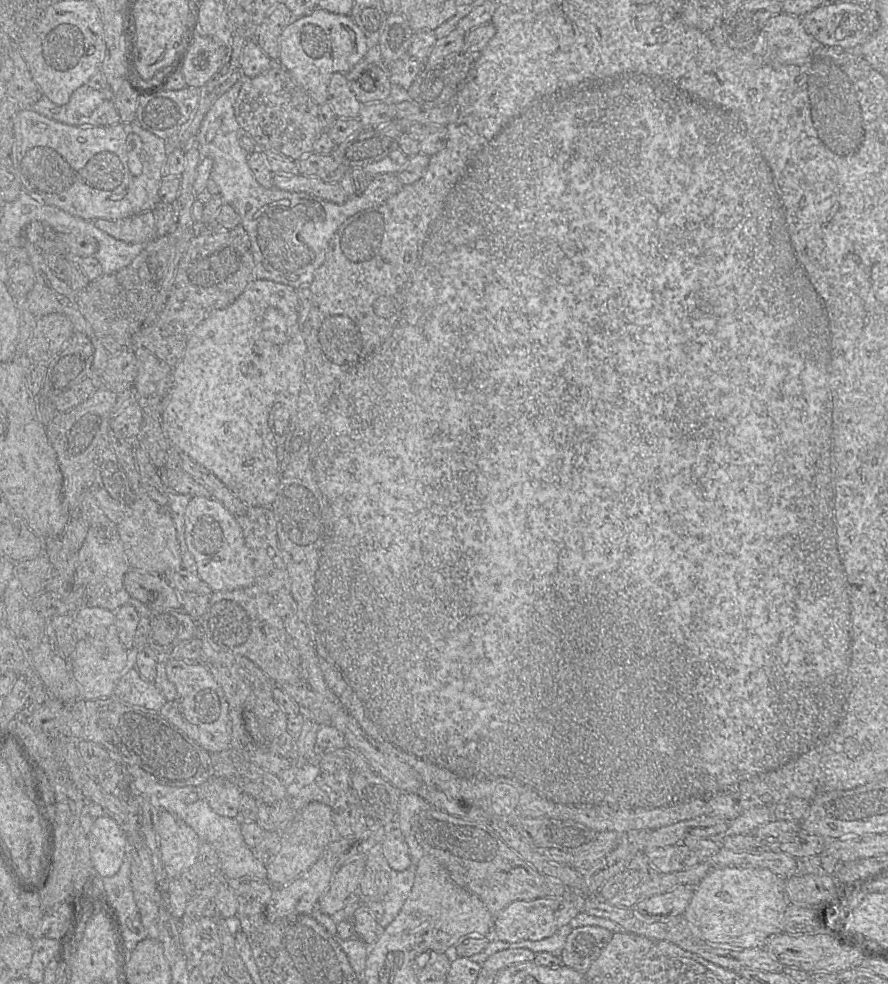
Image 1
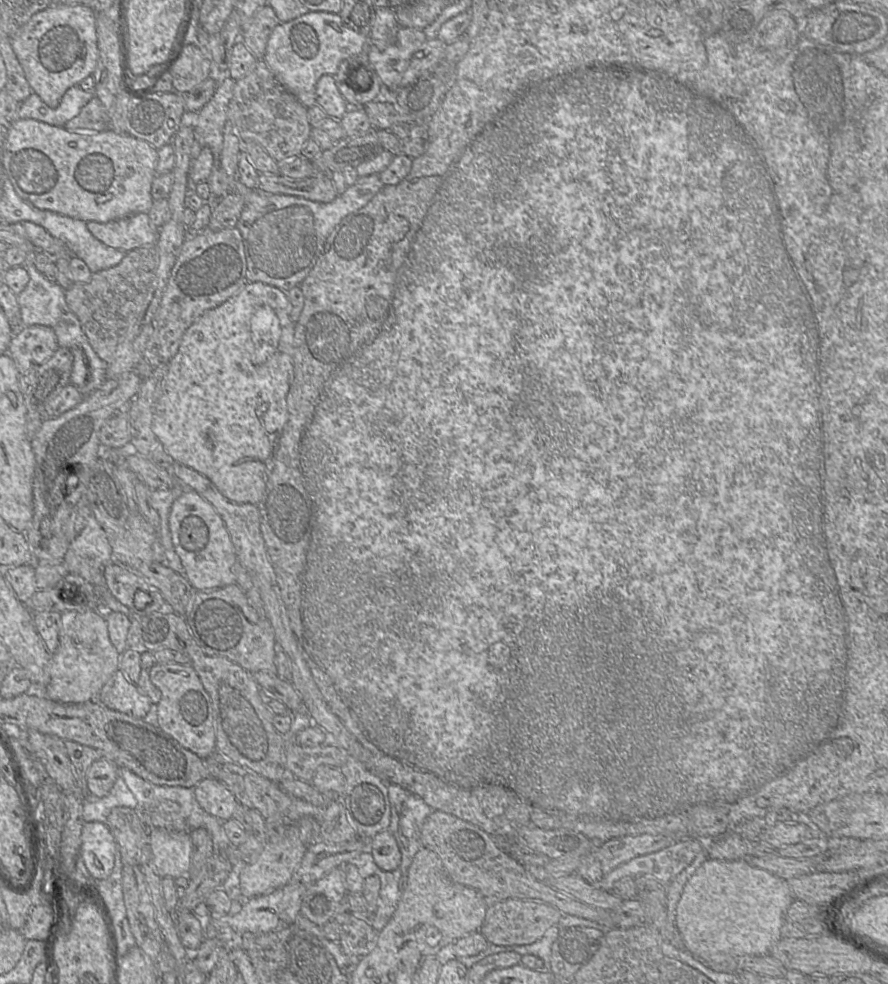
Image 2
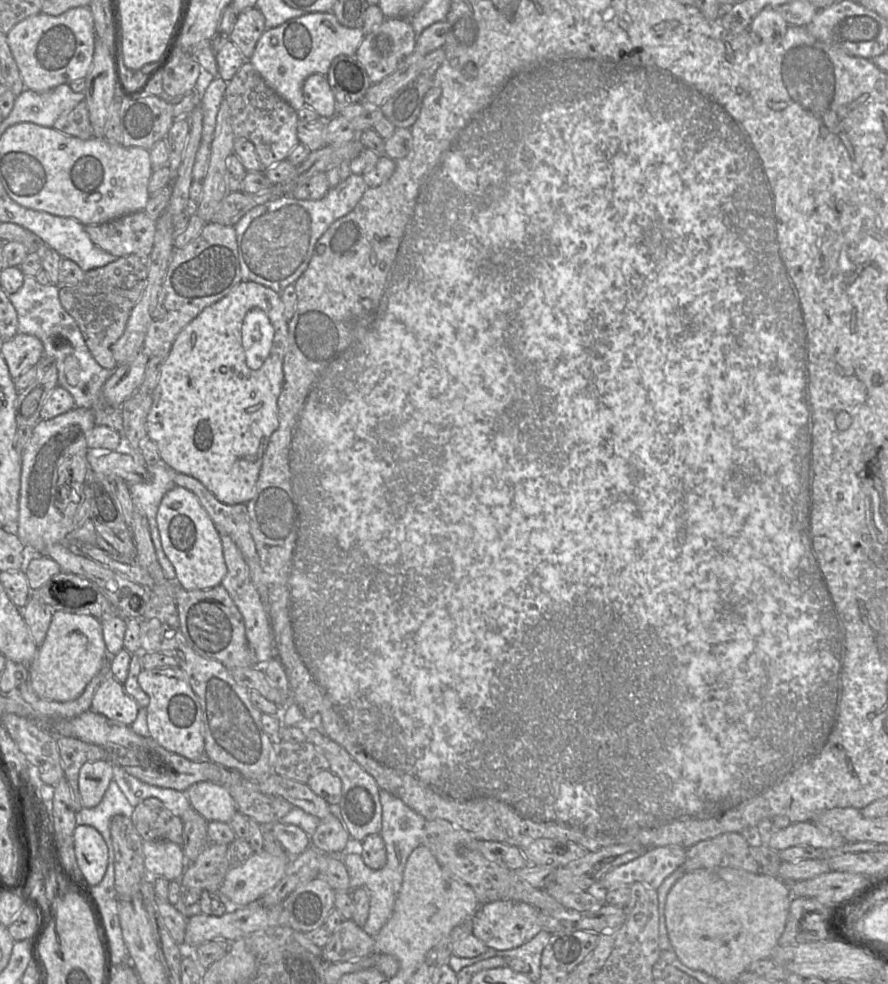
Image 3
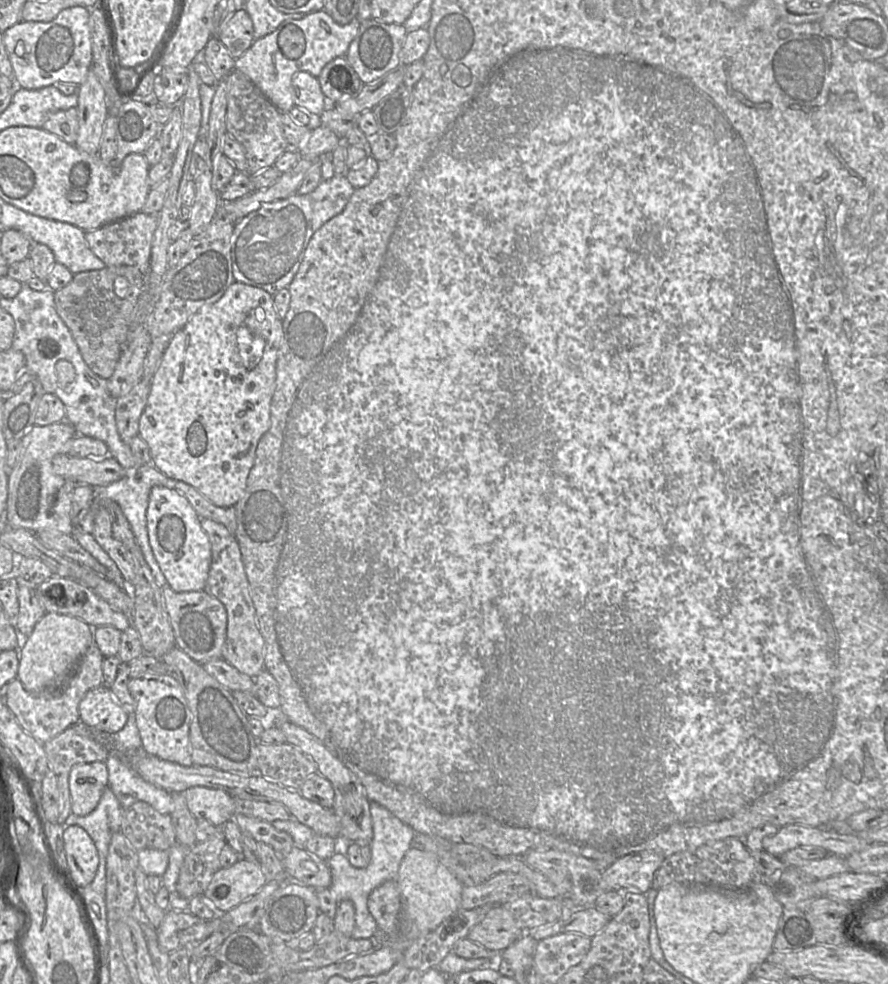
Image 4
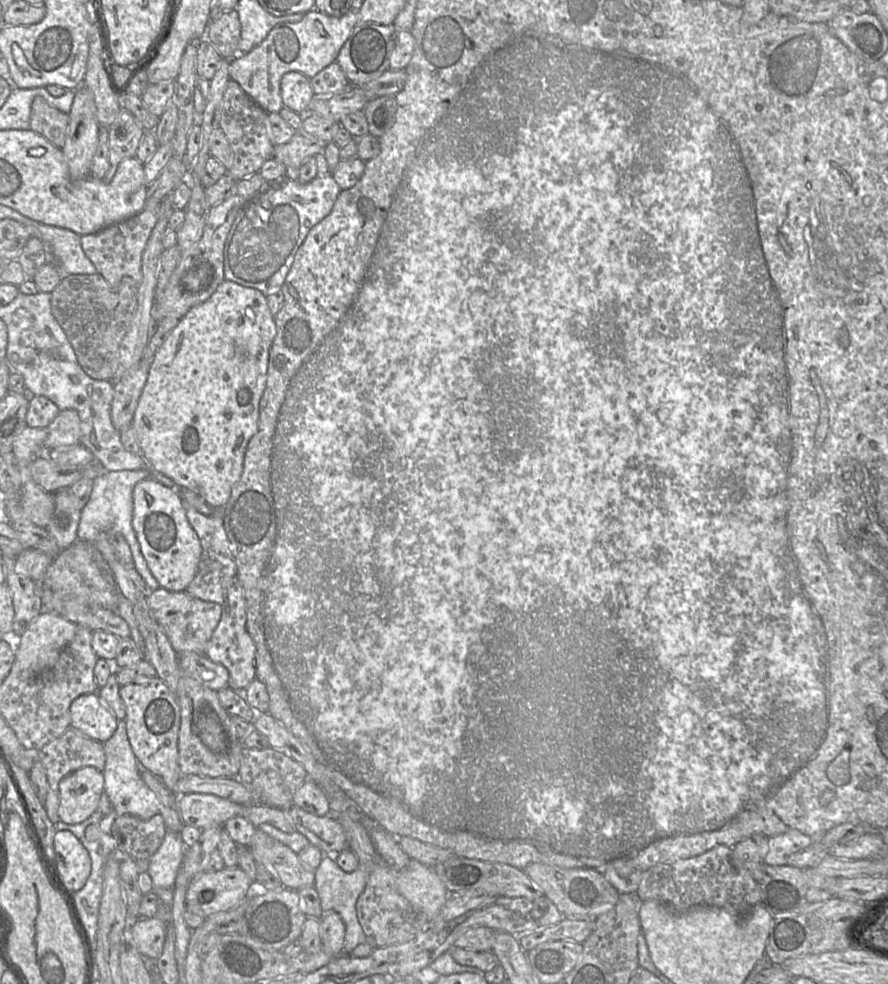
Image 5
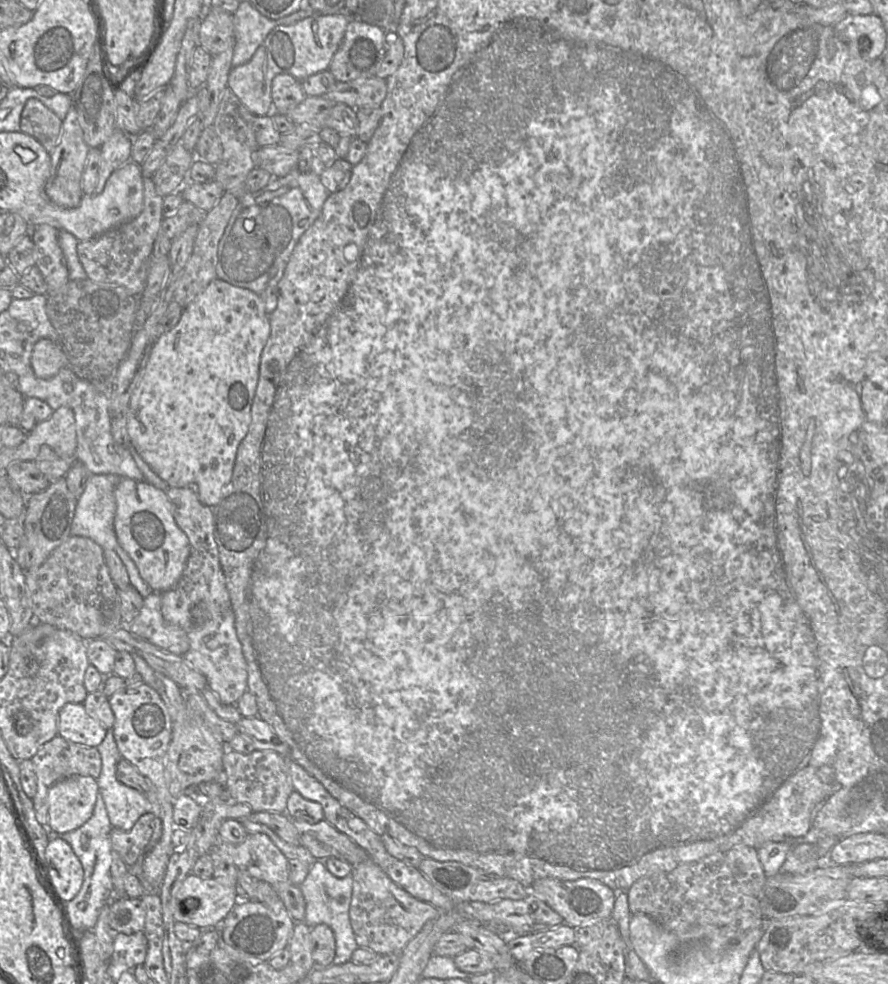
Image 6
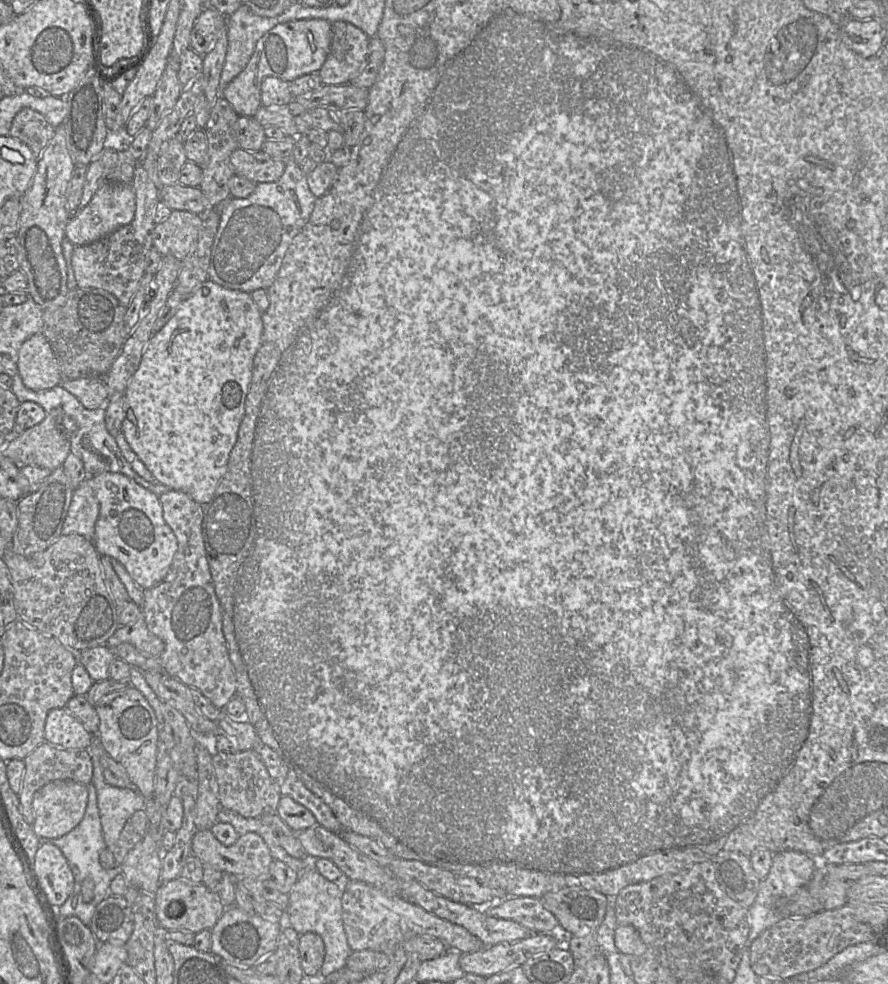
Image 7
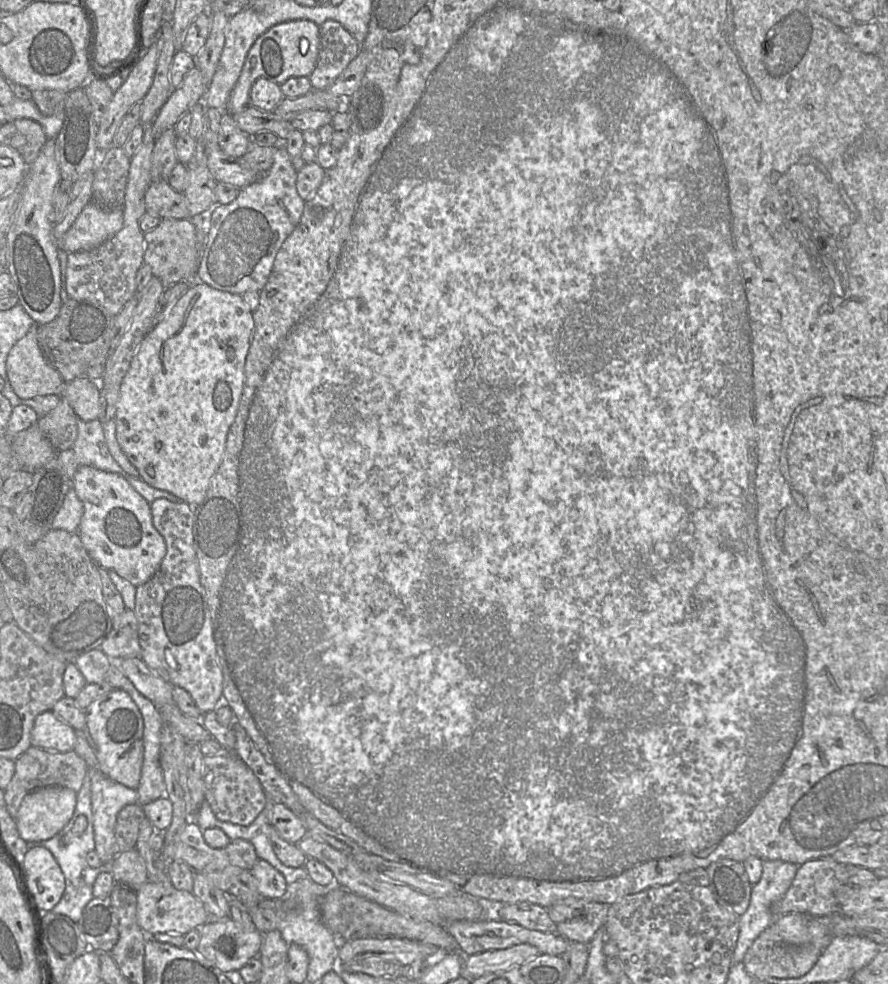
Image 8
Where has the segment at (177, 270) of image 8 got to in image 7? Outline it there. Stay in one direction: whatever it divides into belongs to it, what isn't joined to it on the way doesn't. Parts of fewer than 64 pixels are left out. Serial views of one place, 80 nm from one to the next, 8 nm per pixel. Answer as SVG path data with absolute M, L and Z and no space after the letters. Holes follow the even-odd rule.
M175 210L152 233L152 248L162 257L174 256L184 260L193 250L201 231L199 214Z

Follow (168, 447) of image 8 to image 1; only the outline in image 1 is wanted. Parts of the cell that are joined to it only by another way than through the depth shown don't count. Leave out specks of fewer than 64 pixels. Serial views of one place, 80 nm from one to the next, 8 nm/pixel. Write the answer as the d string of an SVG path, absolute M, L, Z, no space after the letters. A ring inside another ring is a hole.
M262 279L254 280L240 294L240 296L235 300L234 303L232 303L226 308L219 309L210 314L203 322L199 324L199 326L194 330L194 332L190 336L186 352L182 361L177 366L173 367L174 372L173 372L172 388L170 389L170 393L168 392L168 395L165 396L165 405L161 413L161 426L164 435L167 437L167 439L174 448L176 448L178 451L182 453L187 454L194 461L204 466L208 470L210 470L230 490L230 492L234 494L236 497L238 497L242 502L251 506L259 506L259 507L269 506L273 502L277 488L279 486L281 477L281 463L283 461L283 457L289 454L289 452L297 451L297 450L291 450L292 448L300 449L301 457L303 457L303 464L314 464L315 443L319 439L319 435L316 435L316 429L314 428L308 428L307 430L304 430L302 427L300 427L300 421L297 418L297 402L303 380L305 353L306 353L306 343L301 332L301 326L299 324L299 299L297 296L296 289L287 286L285 284L273 282L270 280L262 280Z

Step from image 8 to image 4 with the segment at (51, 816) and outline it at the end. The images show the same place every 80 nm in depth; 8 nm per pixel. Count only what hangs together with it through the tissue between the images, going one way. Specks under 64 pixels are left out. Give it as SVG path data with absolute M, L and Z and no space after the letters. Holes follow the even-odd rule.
M105 761L74 766L69 774L72 814L84 816L91 813L98 805L107 783L108 770Z

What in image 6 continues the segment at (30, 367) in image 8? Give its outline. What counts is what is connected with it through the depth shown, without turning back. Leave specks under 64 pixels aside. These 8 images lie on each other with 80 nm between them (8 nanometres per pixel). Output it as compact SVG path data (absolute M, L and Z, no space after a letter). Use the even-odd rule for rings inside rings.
M41 339L34 345L31 366L36 377L52 378L65 365L67 365L67 358L58 343L50 339Z

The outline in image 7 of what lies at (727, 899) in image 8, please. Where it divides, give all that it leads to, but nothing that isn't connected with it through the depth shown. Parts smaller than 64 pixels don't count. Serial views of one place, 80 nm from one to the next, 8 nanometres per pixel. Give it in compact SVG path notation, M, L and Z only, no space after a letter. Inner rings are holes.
M739 852L722 853L712 858L720 888L734 901L750 908L757 896L761 880L749 856Z

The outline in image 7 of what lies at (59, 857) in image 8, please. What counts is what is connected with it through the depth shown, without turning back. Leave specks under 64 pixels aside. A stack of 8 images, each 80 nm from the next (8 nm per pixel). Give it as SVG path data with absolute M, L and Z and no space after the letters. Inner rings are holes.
M88 783L88 801L82 820L67 834L54 839L41 839L40 845L50 843L58 847L71 868L75 885L72 893L64 904L53 909L59 917L75 917L82 924L88 926L99 903L110 896L109 886L116 875L121 874L121 866L115 869L104 869L99 862L100 853L106 849L103 837L99 809L97 805L96 789Z

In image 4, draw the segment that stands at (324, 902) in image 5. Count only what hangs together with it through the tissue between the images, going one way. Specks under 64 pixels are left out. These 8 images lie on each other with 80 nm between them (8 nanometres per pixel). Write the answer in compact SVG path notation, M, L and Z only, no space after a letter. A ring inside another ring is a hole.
M378 803L370 804L373 837L370 841L371 860L366 867L357 868L351 865L346 854L335 853L327 859L332 881L328 888L338 902L350 900L355 908L355 927L351 934L354 939L370 939L378 932L377 922L367 907L370 893L386 881L396 880L400 864L405 854L413 847L416 834L410 826L403 823Z

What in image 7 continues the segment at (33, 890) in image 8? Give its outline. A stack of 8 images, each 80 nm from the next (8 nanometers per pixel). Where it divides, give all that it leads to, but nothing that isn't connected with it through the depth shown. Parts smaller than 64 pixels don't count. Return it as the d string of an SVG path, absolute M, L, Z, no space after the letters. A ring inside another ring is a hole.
M45 843L36 851L32 865L51 908L60 907L75 885L67 859L58 847Z

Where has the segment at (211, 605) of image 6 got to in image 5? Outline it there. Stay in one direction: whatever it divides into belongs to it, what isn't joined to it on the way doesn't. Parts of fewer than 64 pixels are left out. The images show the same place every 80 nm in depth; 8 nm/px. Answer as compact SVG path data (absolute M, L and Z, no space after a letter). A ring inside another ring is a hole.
M184 499L183 501L187 519L197 533L202 547L197 572L185 591L194 598L216 603L222 609L221 619L206 644L204 655L228 670L228 688L244 691L256 675L256 645L246 628L246 601L238 579L236 563L223 526L216 520L216 514L204 515L187 504Z

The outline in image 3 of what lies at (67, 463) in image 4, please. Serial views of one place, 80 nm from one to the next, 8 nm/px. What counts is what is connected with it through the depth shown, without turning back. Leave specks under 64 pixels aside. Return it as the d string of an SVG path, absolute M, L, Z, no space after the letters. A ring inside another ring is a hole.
M89 450L87 460L93 472L115 476L129 484L141 483L149 479L147 466L138 451L135 451L135 454L117 451L103 454L99 450Z

